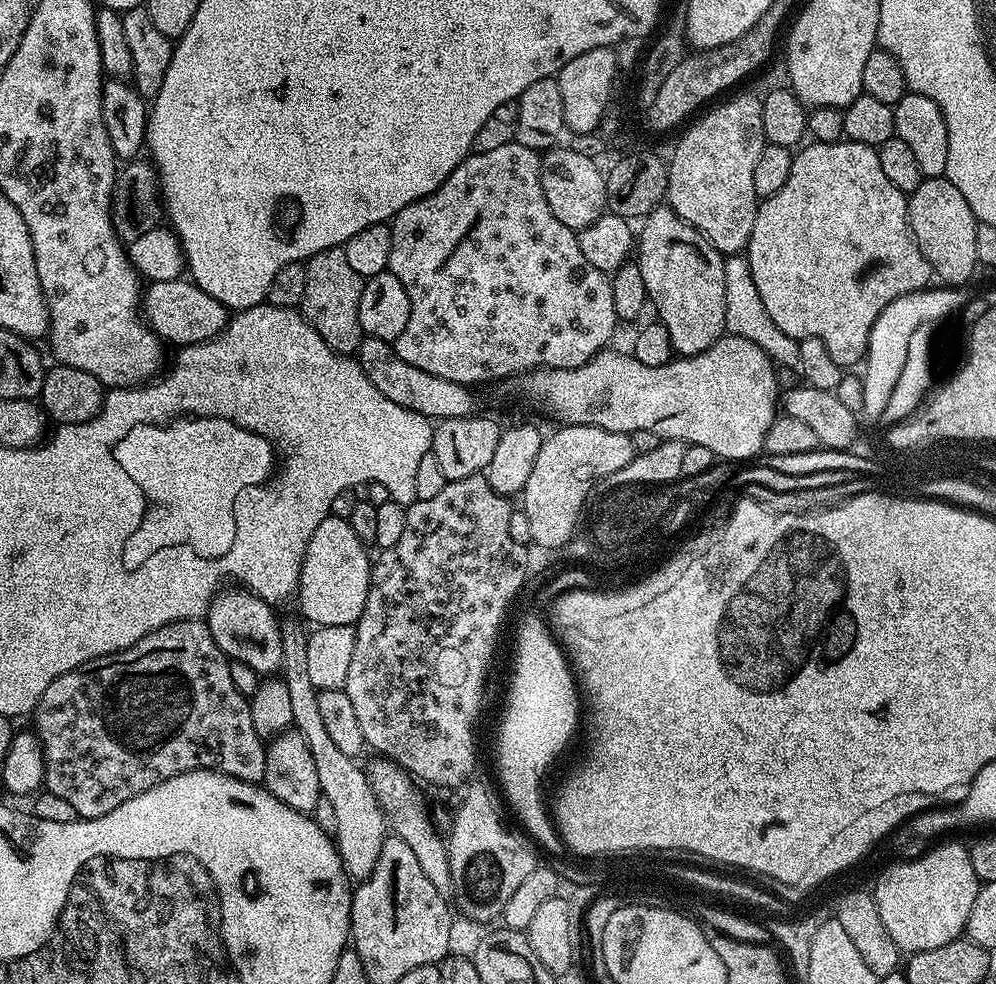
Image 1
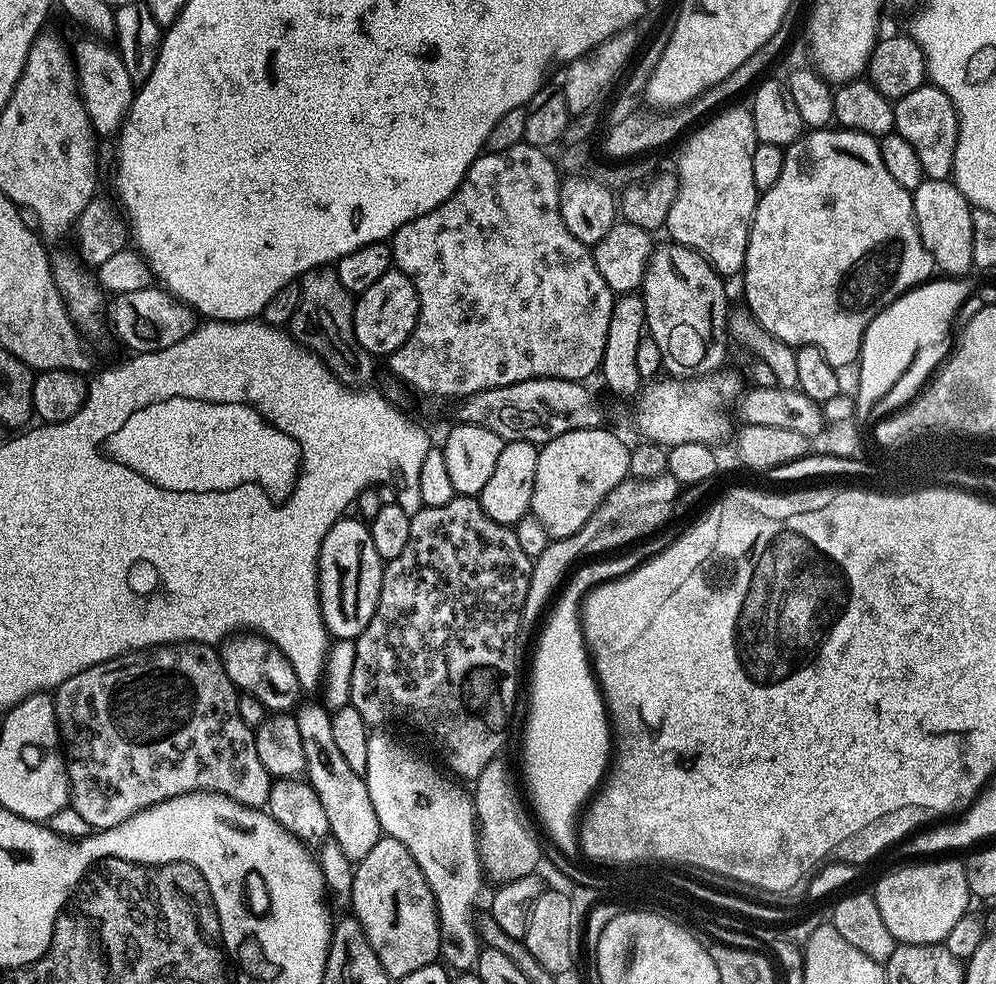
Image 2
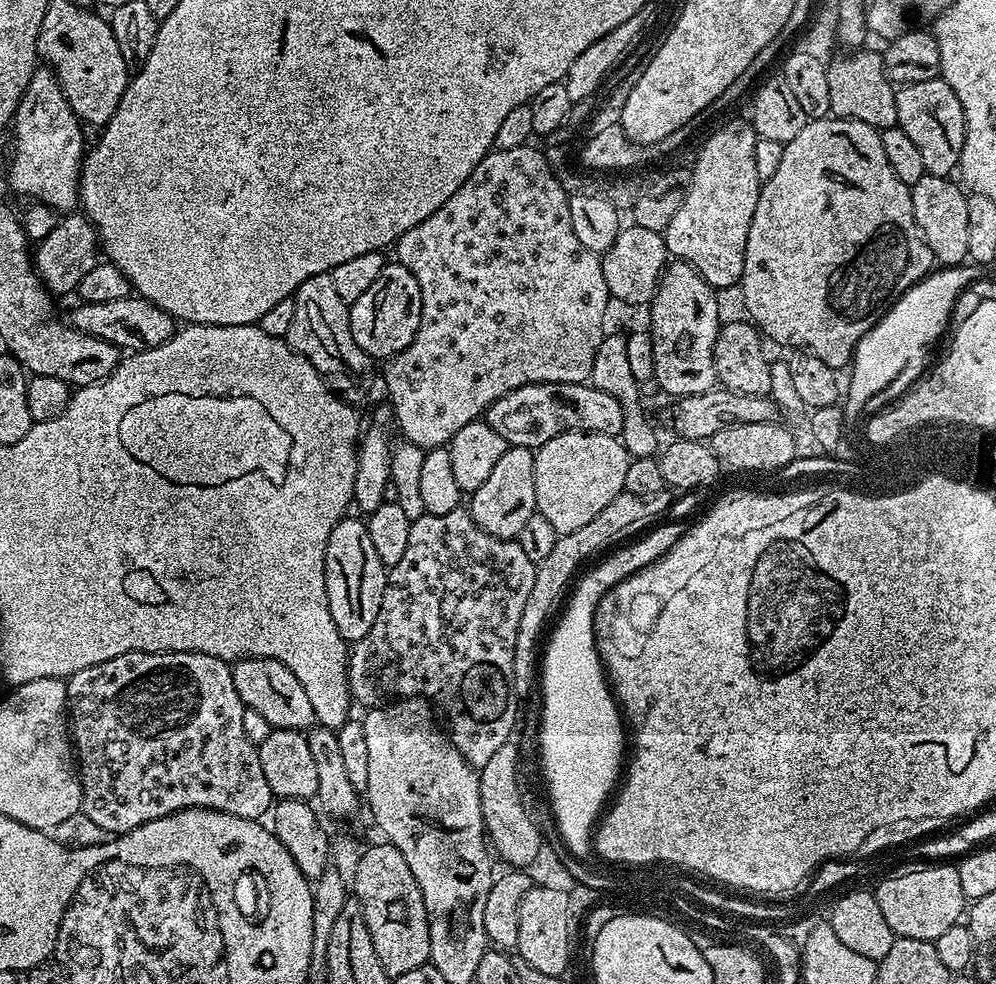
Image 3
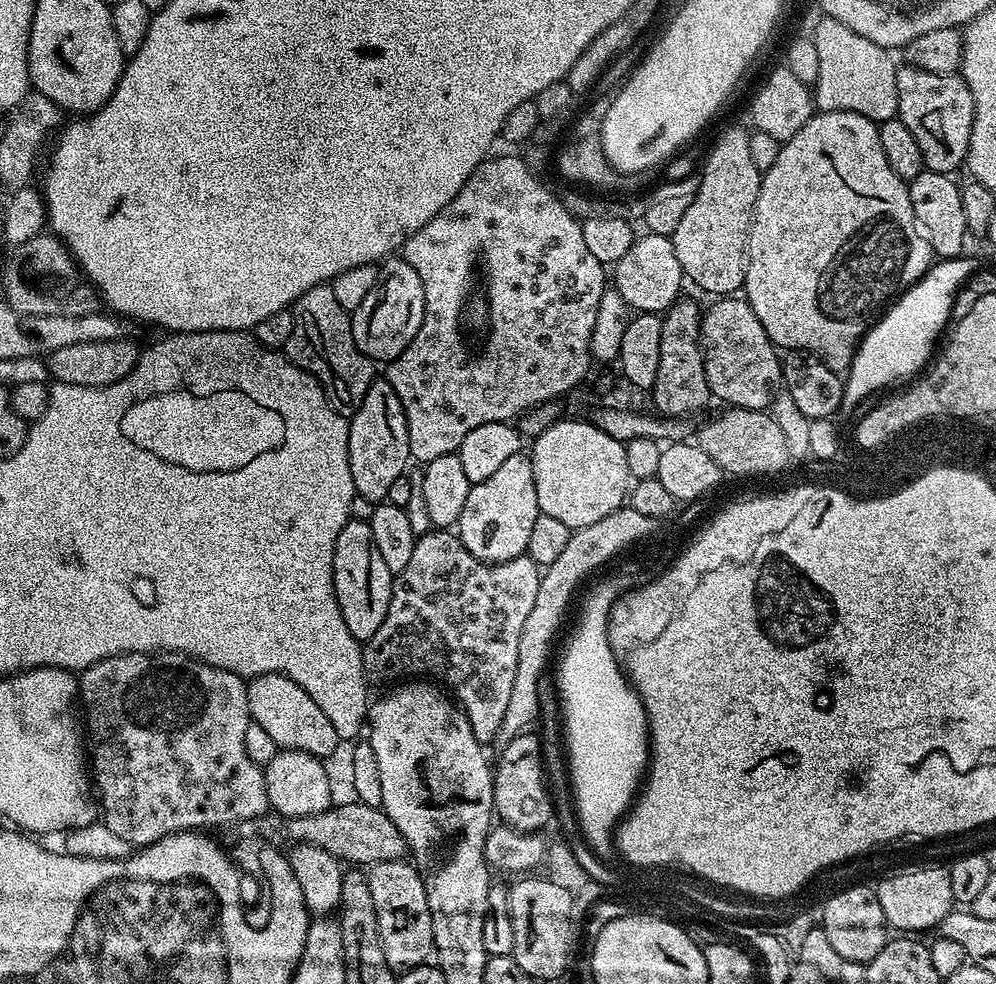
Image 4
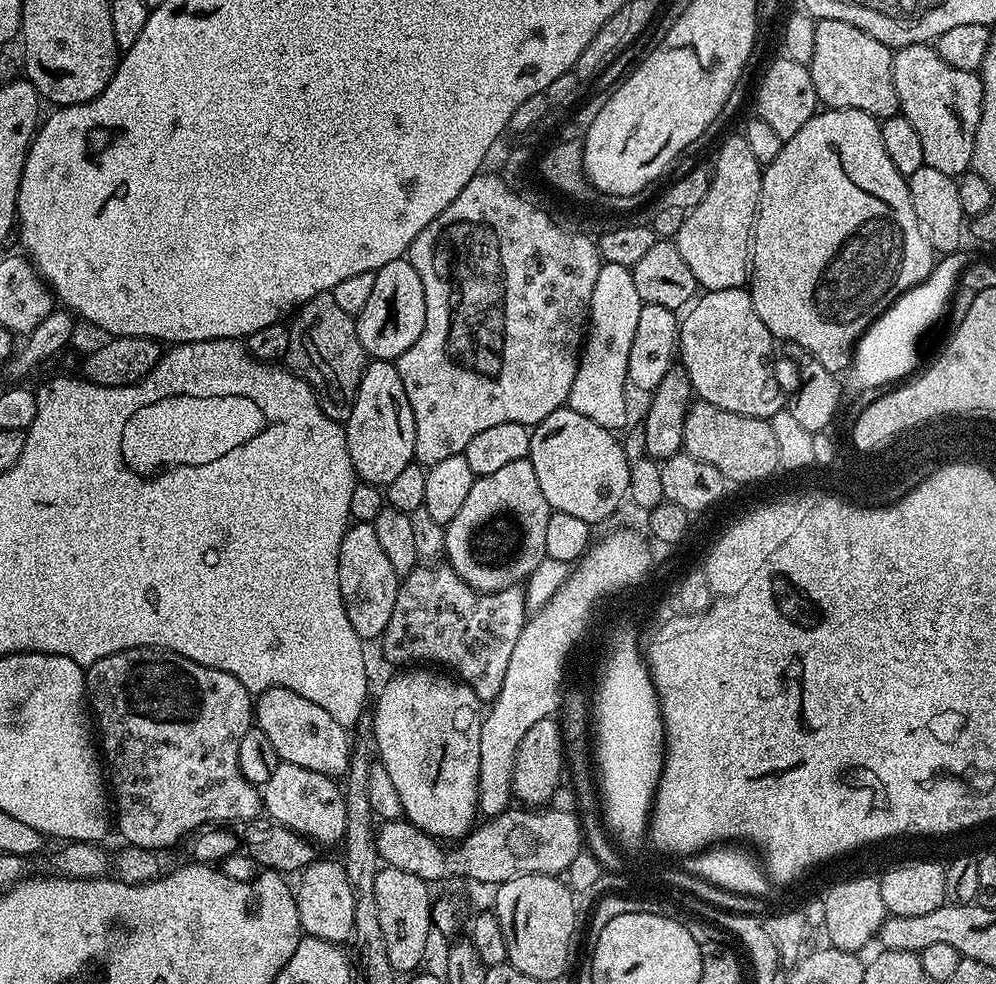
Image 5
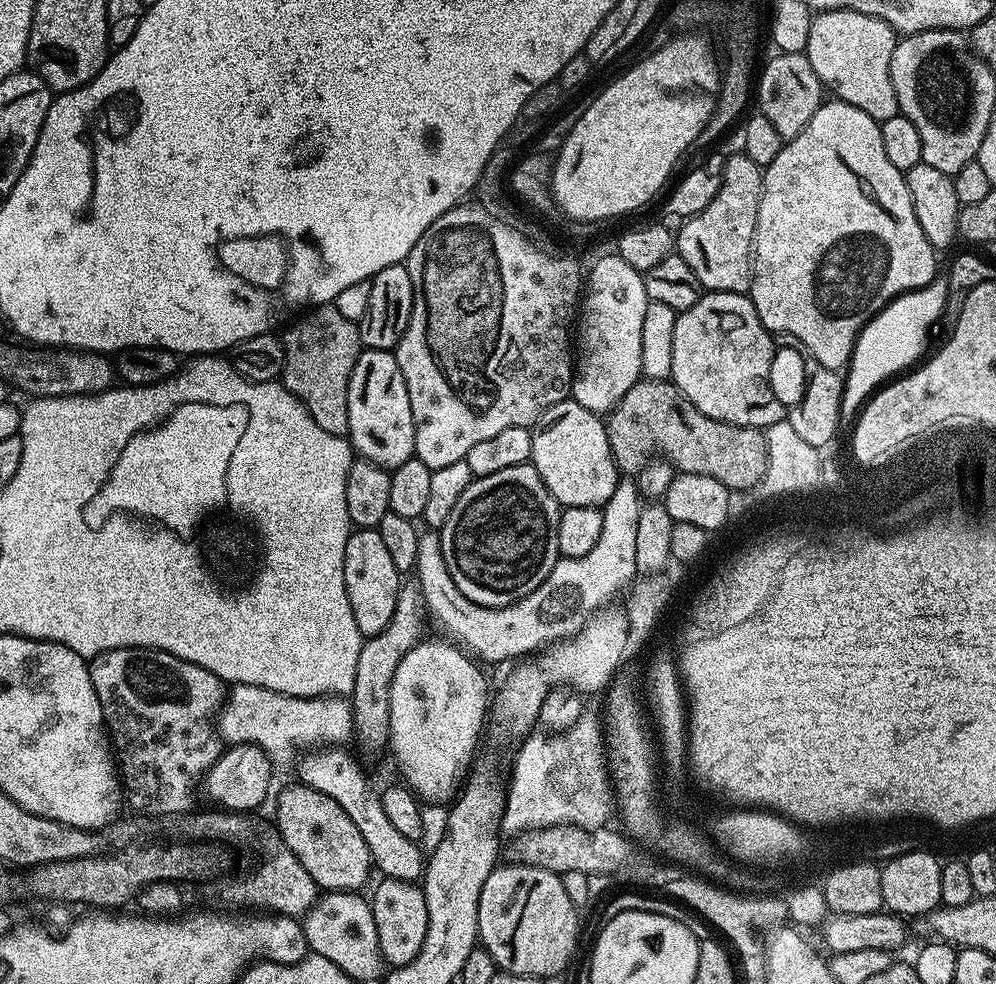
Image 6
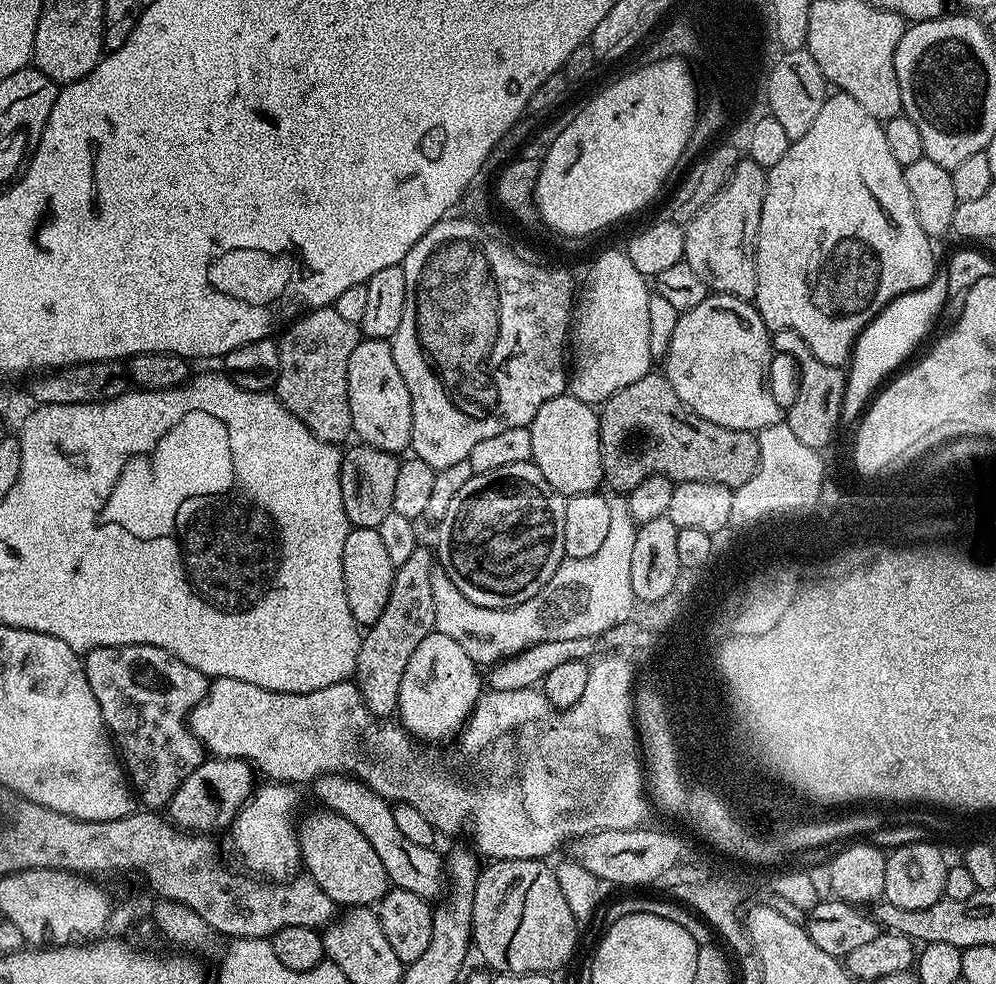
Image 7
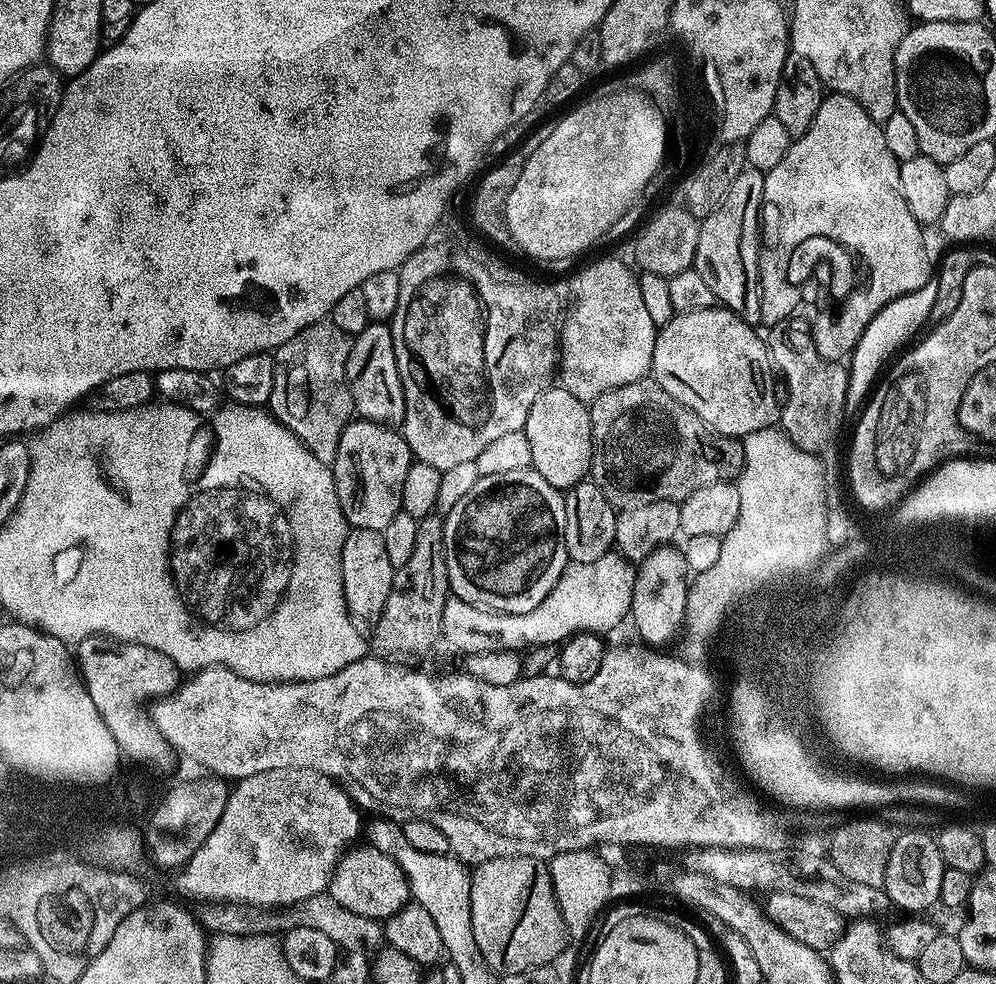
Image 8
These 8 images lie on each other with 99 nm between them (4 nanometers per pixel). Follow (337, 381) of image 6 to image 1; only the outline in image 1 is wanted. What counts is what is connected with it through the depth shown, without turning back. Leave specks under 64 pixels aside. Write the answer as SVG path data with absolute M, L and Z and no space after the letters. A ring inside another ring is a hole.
M331 248L325 252L314 254L304 264L306 270L306 290L302 290L302 298L298 311L308 325L320 335L322 342L341 354L355 354L362 339L358 322L358 302L364 289L364 280L346 263L340 248Z

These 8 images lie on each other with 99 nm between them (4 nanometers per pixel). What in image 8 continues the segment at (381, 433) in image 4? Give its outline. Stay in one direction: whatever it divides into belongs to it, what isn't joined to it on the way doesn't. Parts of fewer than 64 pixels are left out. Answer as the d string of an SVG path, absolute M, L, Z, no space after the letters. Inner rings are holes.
M383 321L370 322L353 337L350 354L347 356L346 374L355 413L361 418L377 424L398 426L404 421L405 396L401 376L394 358L391 327Z

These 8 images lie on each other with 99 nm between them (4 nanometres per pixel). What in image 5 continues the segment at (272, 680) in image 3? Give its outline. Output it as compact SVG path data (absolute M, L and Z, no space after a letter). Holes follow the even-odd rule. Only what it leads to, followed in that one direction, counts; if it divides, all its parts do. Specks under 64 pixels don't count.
M285 688L261 692L254 700L254 724L270 738L283 763L306 766L306 770L318 770L318 774L333 778L347 773L354 751L354 745L348 741L349 729L334 722L334 718L330 718L322 706L310 702L310 698L302 698L302 694L294 694L294 690Z

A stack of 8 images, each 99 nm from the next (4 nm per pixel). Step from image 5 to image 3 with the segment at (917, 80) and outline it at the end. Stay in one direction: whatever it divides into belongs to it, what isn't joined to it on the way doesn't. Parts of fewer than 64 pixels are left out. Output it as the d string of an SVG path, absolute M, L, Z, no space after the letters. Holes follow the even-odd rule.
M943 78L896 88L897 125L914 141L929 176L951 177L959 169L966 126L962 102Z

